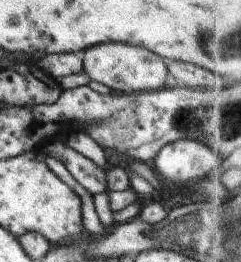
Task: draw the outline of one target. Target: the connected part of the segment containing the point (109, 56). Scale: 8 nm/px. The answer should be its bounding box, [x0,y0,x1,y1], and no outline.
[82,43,168,93]

